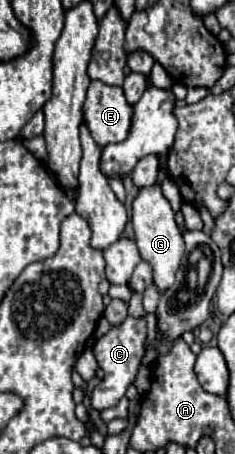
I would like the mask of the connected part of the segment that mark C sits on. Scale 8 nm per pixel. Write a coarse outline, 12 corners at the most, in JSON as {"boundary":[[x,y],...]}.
{"boundary":[[145,319],[111,327],[93,353],[105,377],[91,407],[115,407],[145,355]]}

